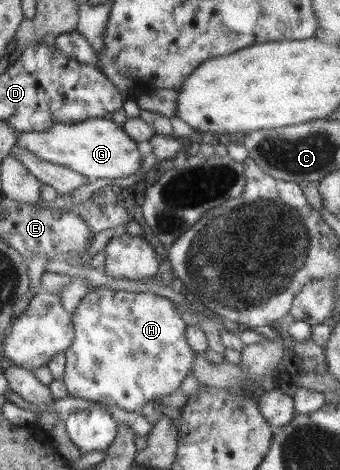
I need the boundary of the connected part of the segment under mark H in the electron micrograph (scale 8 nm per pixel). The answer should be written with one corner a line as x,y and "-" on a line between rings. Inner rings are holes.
96,286
84,294
71,316
71,321
74,338
63,352
65,369
61,378
67,396
134,412
146,403
157,401
162,395
170,395
179,388
184,377
189,375
194,351
184,337
183,320
175,311
174,303
166,297
152,293
114,291

